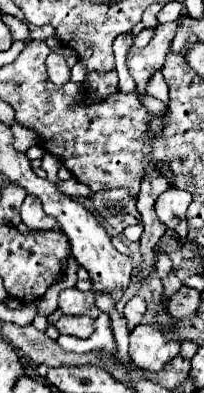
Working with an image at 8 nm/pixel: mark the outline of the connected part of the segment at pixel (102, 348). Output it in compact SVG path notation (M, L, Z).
M100 313L100 317L96 319L96 331L88 339L76 339L70 335L60 335L56 343L60 343L62 349L74 351L74 353L92 353L94 351L94 353L98 353L98 357L104 365L110 365L114 361L114 351L116 351L110 315Z

